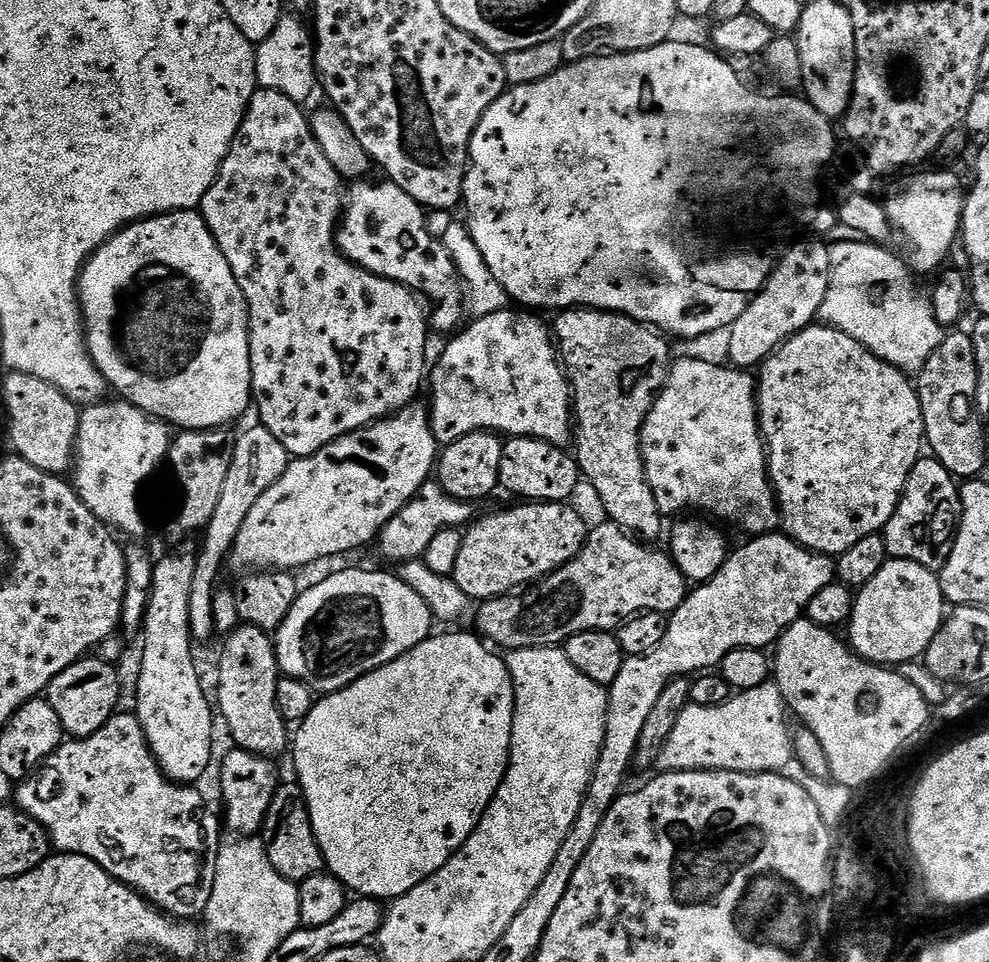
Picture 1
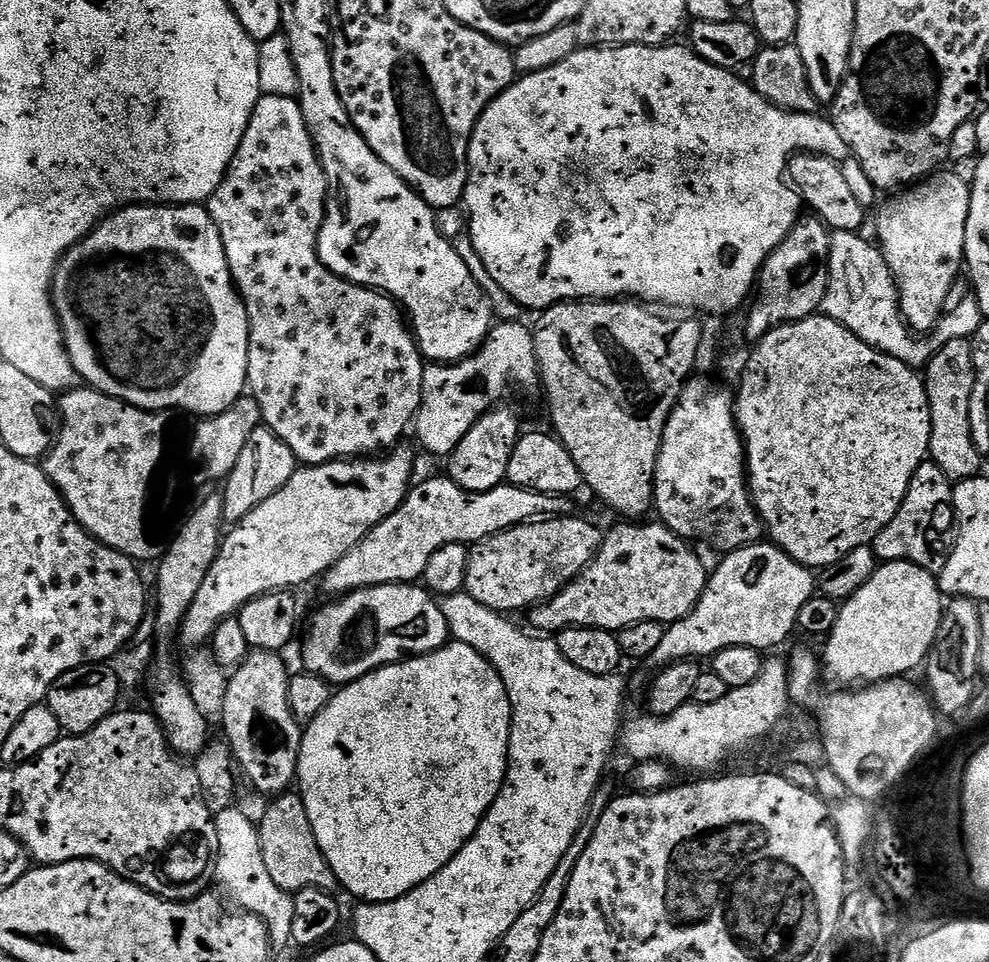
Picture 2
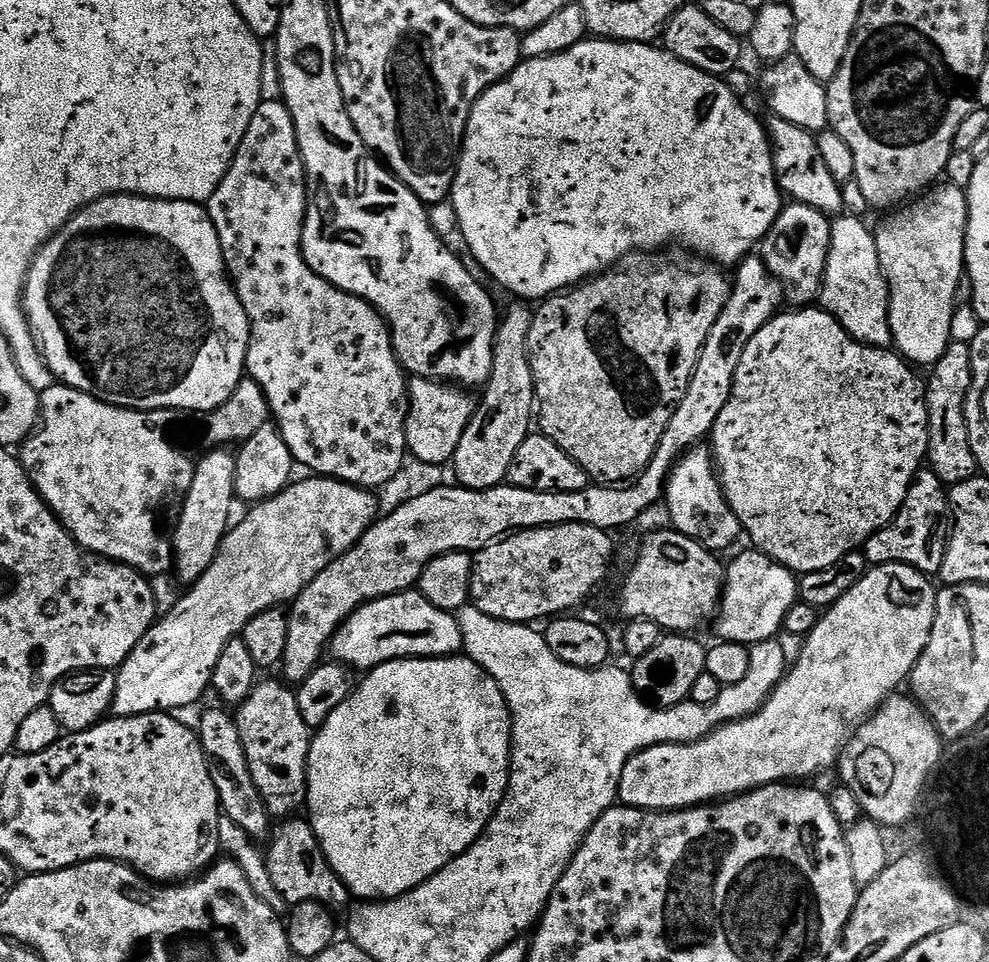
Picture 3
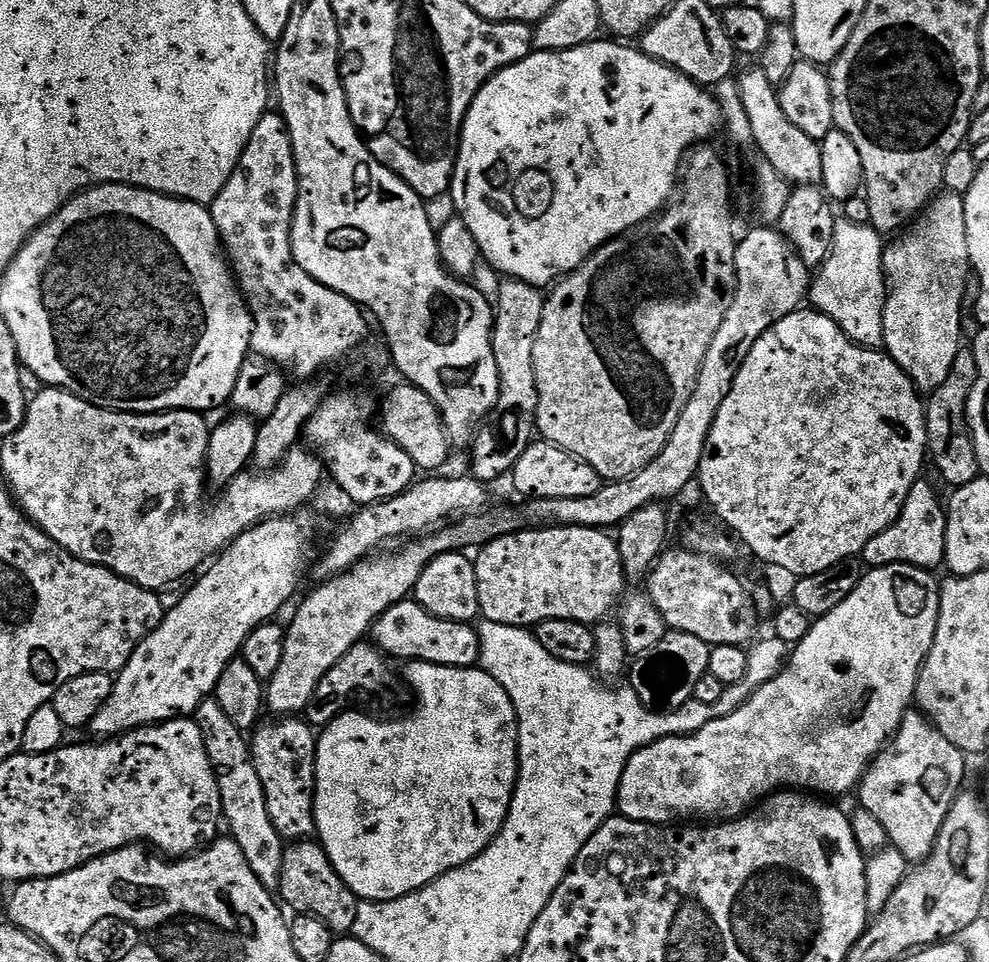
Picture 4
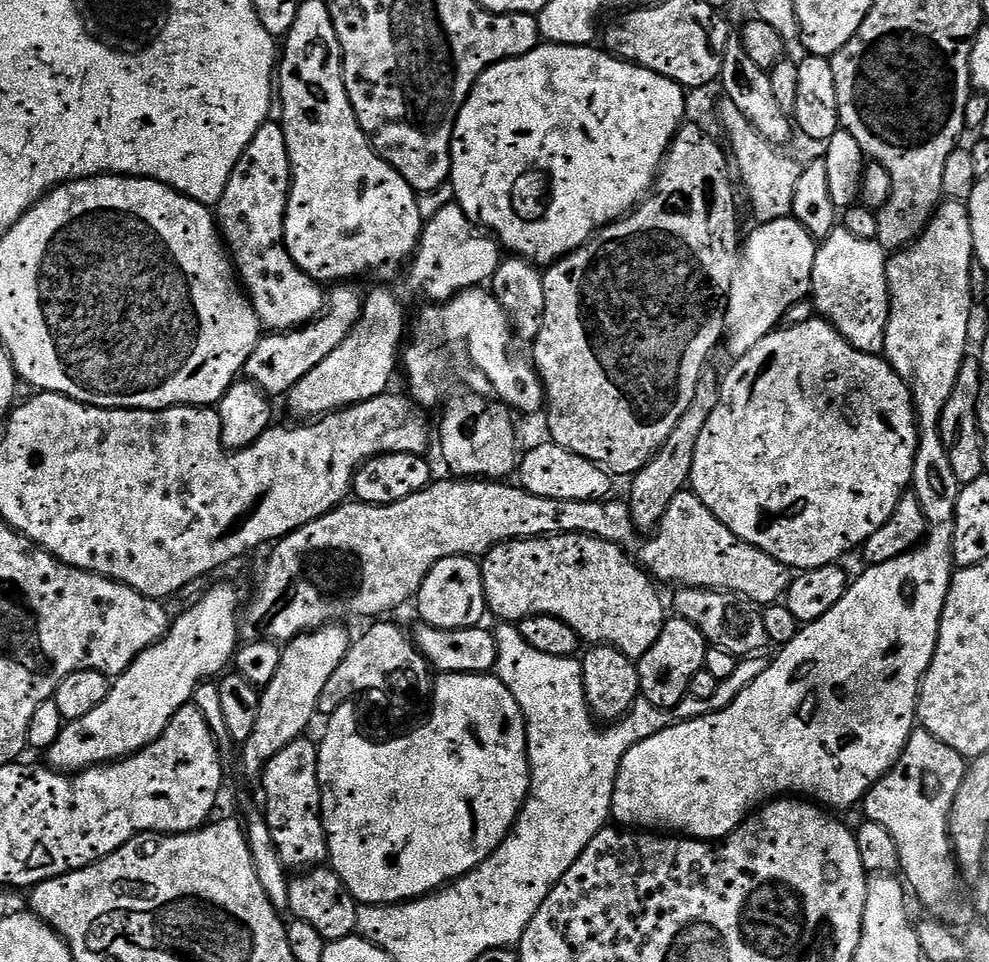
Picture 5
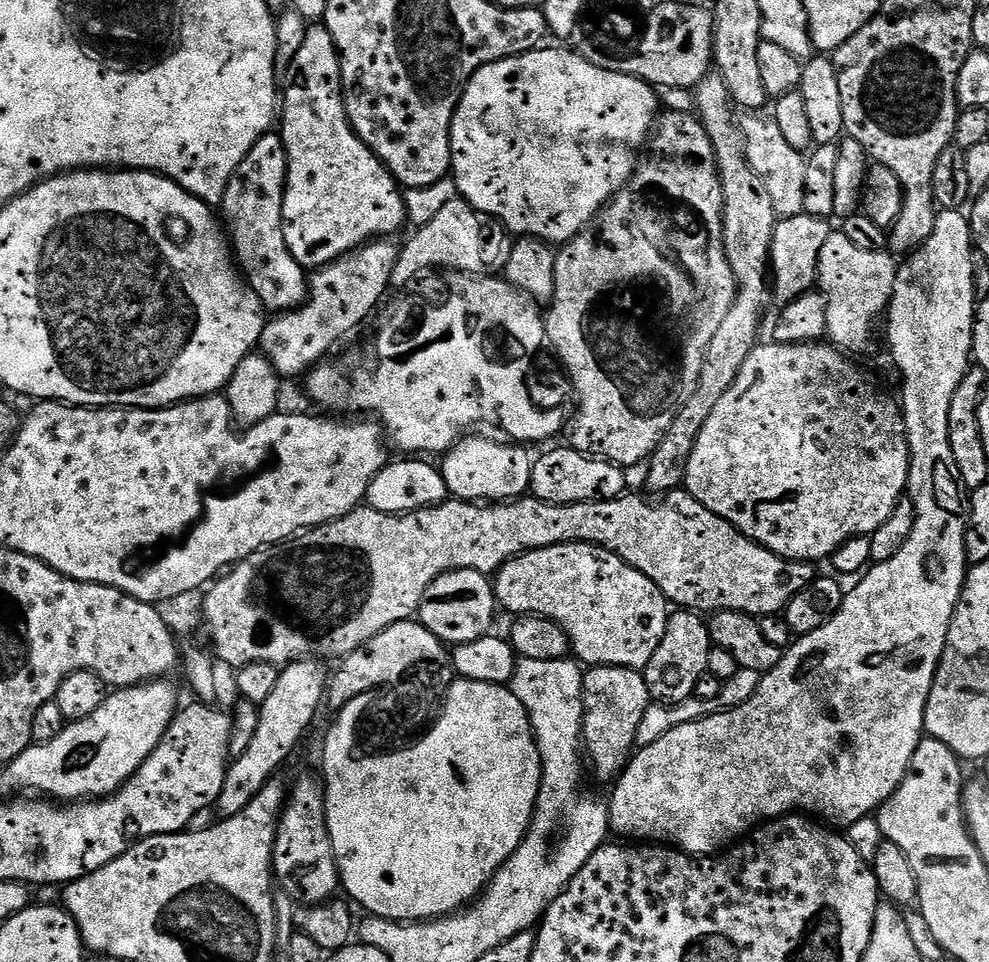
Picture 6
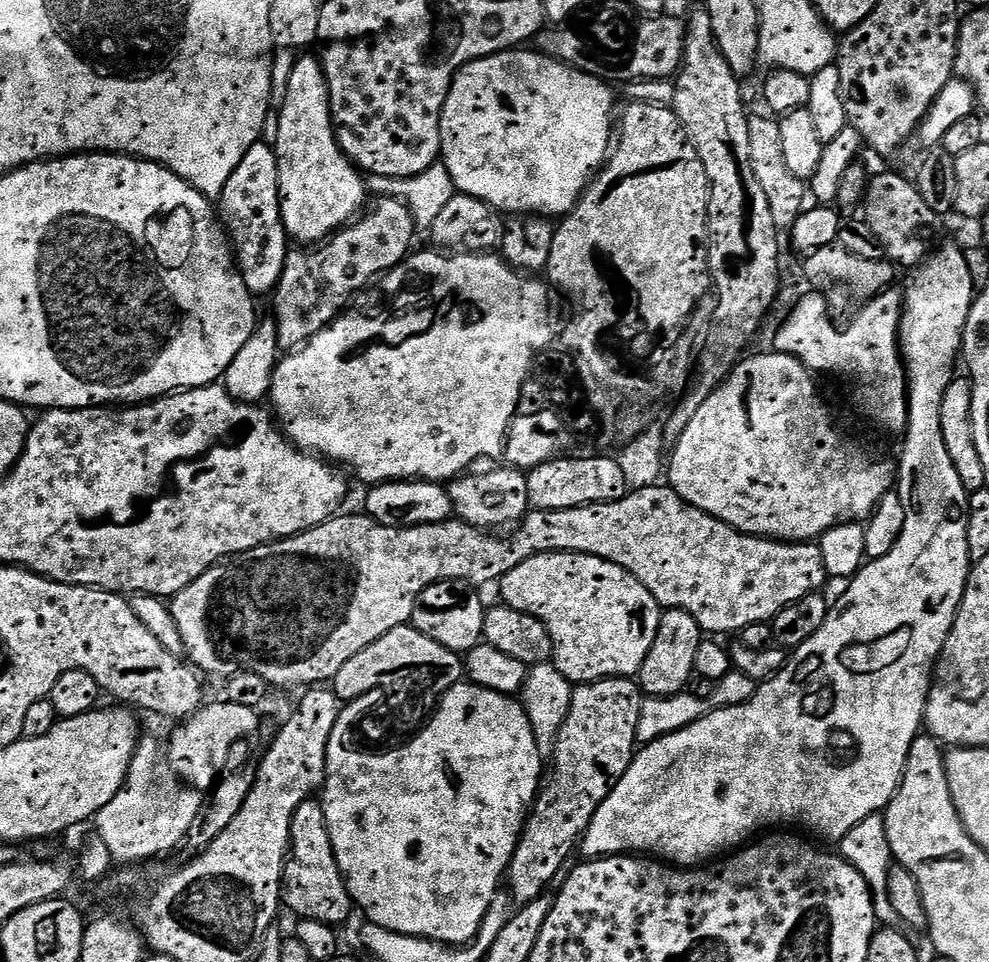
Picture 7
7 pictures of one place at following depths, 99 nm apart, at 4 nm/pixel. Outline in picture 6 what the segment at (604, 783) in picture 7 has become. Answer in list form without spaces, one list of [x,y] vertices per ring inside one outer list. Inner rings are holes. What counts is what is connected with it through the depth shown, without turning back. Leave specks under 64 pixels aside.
[[[598,664],[585,672],[588,673],[582,676],[582,752],[593,774],[611,785],[628,764],[640,723],[649,710],[648,687],[643,671],[635,668]]]

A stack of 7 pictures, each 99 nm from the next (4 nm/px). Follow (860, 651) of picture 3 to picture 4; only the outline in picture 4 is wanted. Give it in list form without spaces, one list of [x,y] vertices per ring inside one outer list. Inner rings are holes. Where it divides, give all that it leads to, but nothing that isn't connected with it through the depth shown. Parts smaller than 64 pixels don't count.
[[[891,564],[885,568],[865,571],[861,575],[858,587],[841,604],[834,606],[830,614],[819,617],[806,634],[806,638],[802,638],[802,642],[791,649],[790,662],[785,663],[783,670],[773,680],[766,682],[766,686],[762,686],[753,696],[748,697],[740,707],[735,708],[729,716],[710,721],[706,726],[702,726],[702,730],[693,732],[690,736],[668,736],[664,740],[656,740],[650,746],[640,748],[629,758],[620,783],[619,815],[638,822],[665,826],[672,826],[677,822],[727,822],[736,819],[737,816],[745,815],[753,807],[752,800],[759,801],[775,793],[779,788],[807,790],[809,793],[823,794],[828,798],[836,798],[832,796],[840,796],[851,788],[853,791],[864,779],[868,765],[884,749],[884,745],[900,731],[900,723],[905,712],[913,707],[920,668],[930,654],[930,646],[934,642],[934,634],[938,626],[940,584],[932,576],[935,575],[929,569],[915,568],[909,564]]]

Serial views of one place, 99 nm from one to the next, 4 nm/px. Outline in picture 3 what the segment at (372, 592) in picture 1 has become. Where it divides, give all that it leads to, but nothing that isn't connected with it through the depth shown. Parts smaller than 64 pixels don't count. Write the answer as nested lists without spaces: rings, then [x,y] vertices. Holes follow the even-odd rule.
[[[418,590],[396,592],[393,596],[383,596],[363,604],[342,625],[330,641],[330,656],[333,661],[346,664],[353,670],[371,670],[391,660],[407,660],[409,658],[431,658],[434,656],[455,656],[464,647],[462,630],[458,630],[458,622],[453,613],[434,606]]]

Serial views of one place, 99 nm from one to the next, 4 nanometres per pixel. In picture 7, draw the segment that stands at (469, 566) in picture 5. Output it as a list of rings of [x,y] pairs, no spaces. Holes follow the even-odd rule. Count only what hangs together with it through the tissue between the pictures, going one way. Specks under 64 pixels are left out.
[[[443,580],[431,584],[420,595],[416,609],[412,615],[411,627],[417,628],[422,634],[434,638],[442,646],[452,652],[467,654],[484,640],[484,614],[486,603],[479,596],[473,585],[462,580]]]

